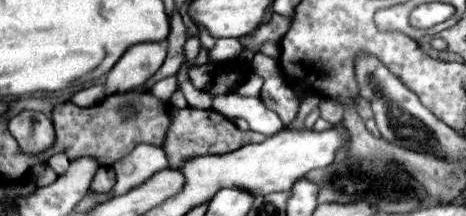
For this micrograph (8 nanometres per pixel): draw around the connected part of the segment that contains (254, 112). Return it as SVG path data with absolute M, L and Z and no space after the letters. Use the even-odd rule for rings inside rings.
M234 92L222 94L214 97L212 109L220 111L228 119L242 117L248 121L252 131L264 133L268 137L284 127L280 117L276 117L276 113L272 113L260 101L260 97L240 97L238 93Z

